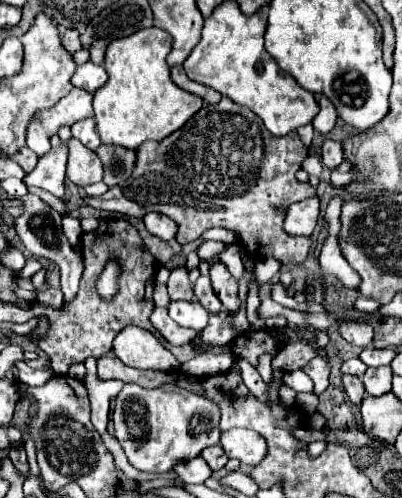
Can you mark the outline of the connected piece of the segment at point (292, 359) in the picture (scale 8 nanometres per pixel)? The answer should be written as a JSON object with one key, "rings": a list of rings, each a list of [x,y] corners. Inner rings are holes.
{"rings":[[[297,341],[297,343],[287,343],[277,357],[273,359],[273,367],[281,369],[281,371],[295,371],[295,369],[303,369],[311,359],[317,357],[317,351],[321,347],[315,347],[313,343],[307,341]]]}

